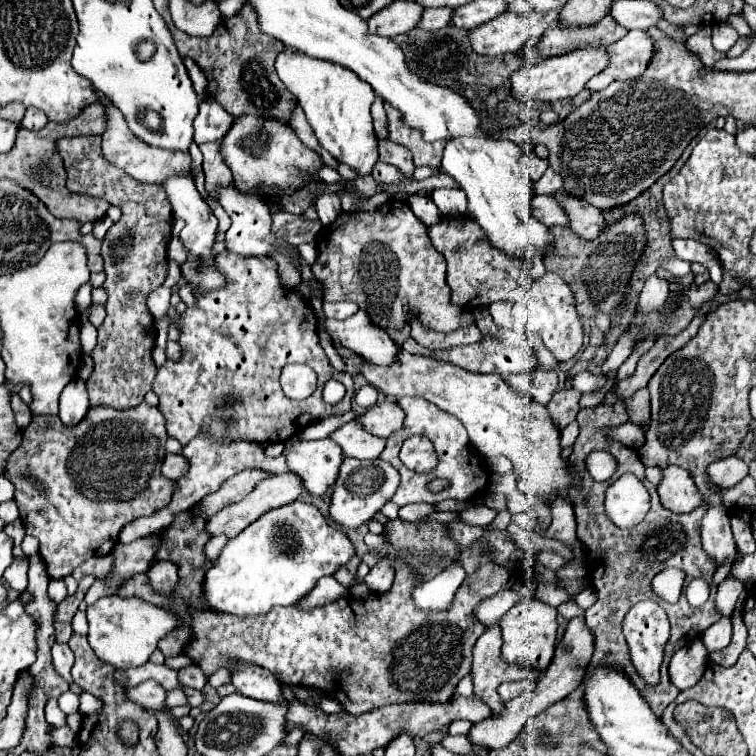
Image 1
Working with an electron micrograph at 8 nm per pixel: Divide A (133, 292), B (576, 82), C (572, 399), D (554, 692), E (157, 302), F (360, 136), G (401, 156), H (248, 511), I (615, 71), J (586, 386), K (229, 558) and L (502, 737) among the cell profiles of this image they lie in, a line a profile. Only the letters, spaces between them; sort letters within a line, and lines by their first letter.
A
B
C
D L
E
F
G
H
I
J
K

